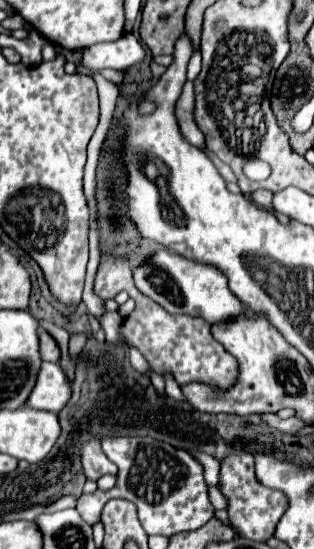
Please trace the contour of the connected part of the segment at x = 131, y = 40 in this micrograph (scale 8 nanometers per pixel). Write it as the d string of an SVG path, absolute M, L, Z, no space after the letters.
M132 33L122 35L118 41L112 43L96 43L84 49L84 67L92 69L98 75L100 69L130 69L146 59L146 49L138 37Z

